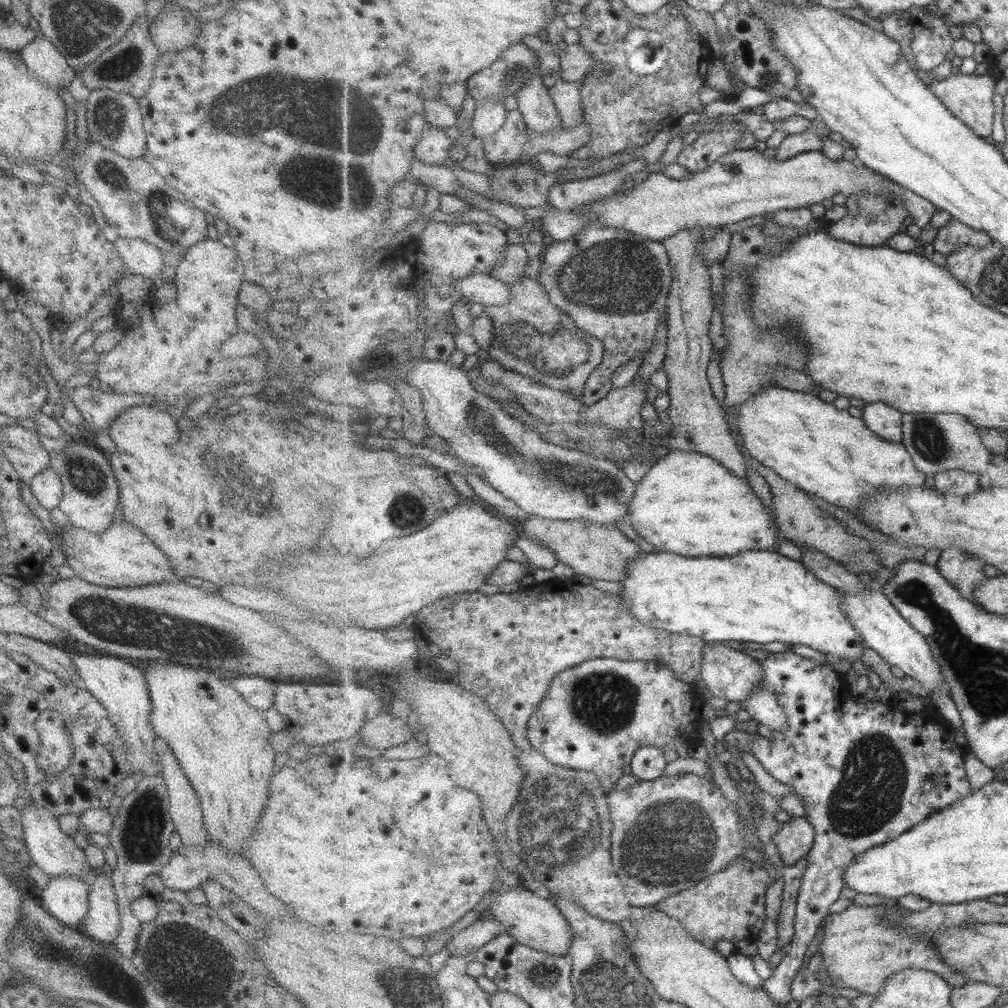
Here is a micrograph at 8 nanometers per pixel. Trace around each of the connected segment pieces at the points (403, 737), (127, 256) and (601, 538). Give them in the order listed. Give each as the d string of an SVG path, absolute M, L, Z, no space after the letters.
M388 712L366 723L360 739L374 749L389 749L404 744L413 738L413 730L405 719L391 716Z
M119 238L113 240L113 245L123 260L125 272L134 275L143 275L153 279L163 270L164 254L155 245L149 244L140 238Z
M528 516L521 522L521 537L541 541L555 551L557 560L573 568L577 574L591 579L620 582L627 578L629 562L644 553L637 542L627 538L616 526L592 524L588 521L548 520Z

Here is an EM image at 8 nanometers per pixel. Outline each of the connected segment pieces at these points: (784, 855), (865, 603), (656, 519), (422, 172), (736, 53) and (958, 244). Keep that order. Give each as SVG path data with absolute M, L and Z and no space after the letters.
M791 816L788 822L780 824L773 836L777 852L785 864L793 866L808 856L815 844L816 830L812 822L801 816Z
M879 587L862 594L842 594L843 609L847 611L847 617L851 619L855 629L863 635L864 644L881 654L889 664L899 667L906 675L922 682L928 693L941 692L941 688L948 686L941 663L933 657L931 645L927 643L925 635L903 618L900 610L889 601Z
M683 450L670 451L661 460L658 460L650 468L650 471L644 475L637 486L636 496L629 506L631 525L637 532L637 535L644 538L647 542L653 545L656 552L669 551L686 557L701 557L701 556L735 556L745 550L777 550L777 544L781 542L783 536L780 535L780 526L774 520L774 516L770 514L767 505L763 503L764 500L758 498L758 495L752 488L749 482L738 478L737 475L732 474L728 468L723 467L719 462L713 458L699 454L697 452L689 452Z
M419 158L413 160L409 176L419 180L426 188L432 187L445 194L457 194L457 190L462 187L461 181L448 165L425 164Z
M736 13L730 18L729 33L731 40L725 49L724 62L726 66L733 66L735 74L745 85L751 88L761 88L769 92L773 98L779 99L787 92L797 89L799 79L795 65L774 46L776 40L769 31L769 25L764 18L753 13Z
M951 217L945 226L937 230L932 244L934 251L947 258L965 245L973 245L980 250L981 247L987 247L993 242L994 239L987 233L975 230L957 218Z

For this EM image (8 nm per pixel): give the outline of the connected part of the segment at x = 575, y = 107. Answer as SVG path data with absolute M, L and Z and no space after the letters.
M563 78L550 87L549 95L559 110L563 129L577 127L585 123L580 88L581 83L574 84Z

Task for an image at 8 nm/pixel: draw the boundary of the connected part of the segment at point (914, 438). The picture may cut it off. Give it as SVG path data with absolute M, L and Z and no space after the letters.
M904 413L903 445L912 455L916 468L925 474L960 469L981 476L987 473L987 464L993 459L993 453L984 445L979 429L967 417L955 413Z

